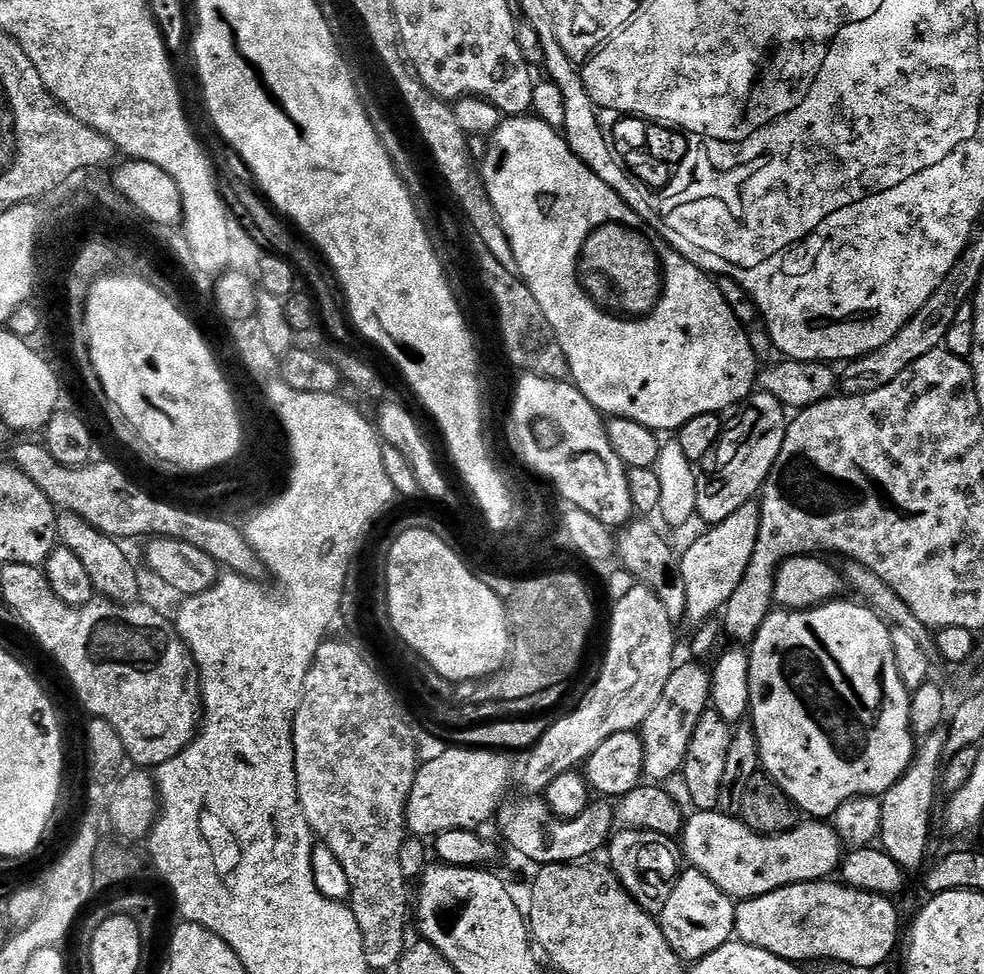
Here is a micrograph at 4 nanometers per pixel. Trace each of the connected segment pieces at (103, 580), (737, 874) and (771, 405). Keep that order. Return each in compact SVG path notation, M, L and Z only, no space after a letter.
M60 512L56 517L56 538L63 548L82 561L86 574L90 574L93 589L103 599L113 600L115 604L135 604L141 599L140 576L131 558L120 549L123 547L113 537L102 534L78 514Z
M696 810L687 817L682 833L683 859L706 874L733 901L756 899L791 884L827 880L846 855L841 836L831 823L801 822L780 836L761 836L746 827L743 819L733 816L727 816L724 810Z
M761 390L753 391L743 405L740 417L736 420L736 425L725 427L724 434L720 438L720 443L716 446L716 451L711 457L712 473L699 485L697 490L697 508L699 519L704 519L708 526L717 526L724 520L730 518L735 511L742 510L743 507L751 505L754 498L763 489L764 483L768 480L768 475L772 473L772 467L779 461L780 452L784 449L784 439L788 433L790 423L789 413L782 402L770 392Z

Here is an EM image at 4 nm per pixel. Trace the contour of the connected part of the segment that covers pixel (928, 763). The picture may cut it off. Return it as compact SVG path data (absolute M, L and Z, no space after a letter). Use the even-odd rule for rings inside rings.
M933 734L919 745L918 753L905 776L882 797L881 830L878 840L883 851L887 852L890 858L894 858L894 862L898 862L902 869L925 867L928 839L932 836L932 815L936 812L936 791L941 791L942 769L945 764L945 737Z

